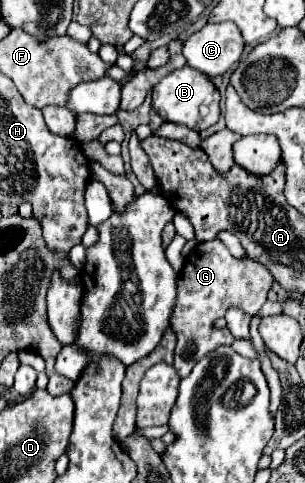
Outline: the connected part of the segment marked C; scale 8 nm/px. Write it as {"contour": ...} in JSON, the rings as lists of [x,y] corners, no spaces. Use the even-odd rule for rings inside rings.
{"contour":[[[220,22],[206,24],[194,32],[182,46],[186,64],[208,74],[210,78],[222,76],[242,56],[244,40],[236,24]]]}

